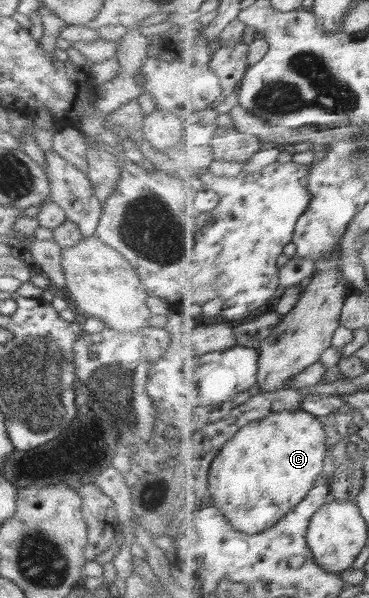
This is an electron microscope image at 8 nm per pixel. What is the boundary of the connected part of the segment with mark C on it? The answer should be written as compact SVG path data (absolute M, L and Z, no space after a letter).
M305 410L280 411L246 425L230 439L215 458L210 471L210 490L217 507L229 518L237 531L259 535L279 525L317 485L324 473L325 460L330 451L328 430L318 415Z

